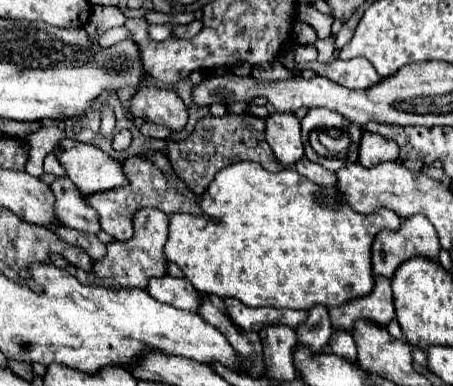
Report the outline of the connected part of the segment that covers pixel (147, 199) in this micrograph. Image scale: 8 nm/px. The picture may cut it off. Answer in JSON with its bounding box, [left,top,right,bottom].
[85,150,203,240]

